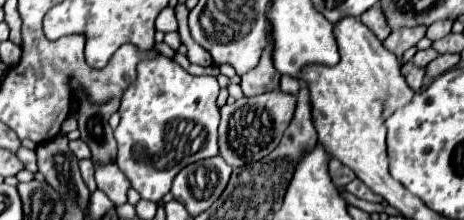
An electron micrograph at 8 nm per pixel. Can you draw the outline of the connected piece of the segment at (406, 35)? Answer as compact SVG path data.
M400 28L400 30L394 30L394 32L384 40L384 48L386 48L386 50L394 50L394 54L396 54L396 58L398 58L398 62L400 62L400 66L402 66L402 64L404 64L404 60L402 60L404 52L406 52L408 48L416 46L418 40L424 38L424 34L426 34L426 28L416 28L416 30L404 30L404 28Z

